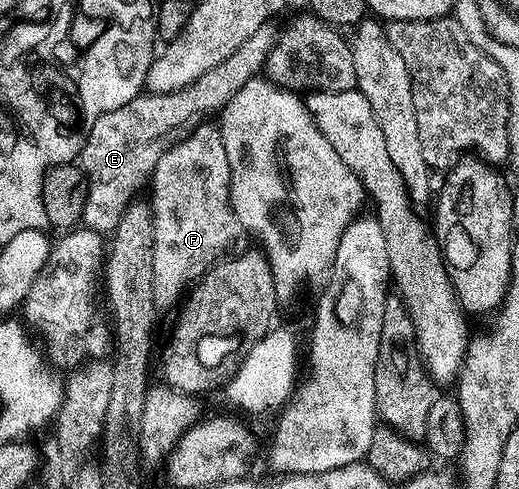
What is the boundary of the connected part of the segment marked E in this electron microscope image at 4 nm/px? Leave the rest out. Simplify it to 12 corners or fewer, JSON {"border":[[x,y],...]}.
{"border":[[268,26],[227,61],[89,124],[84,226],[111,233],[182,132],[262,74]]}

